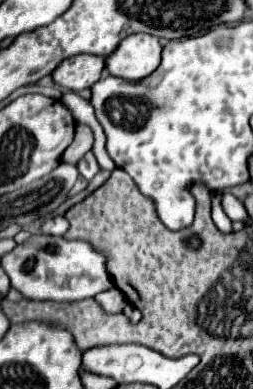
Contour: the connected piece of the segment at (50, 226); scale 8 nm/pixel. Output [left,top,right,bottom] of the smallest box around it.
[41,216,69,236]

